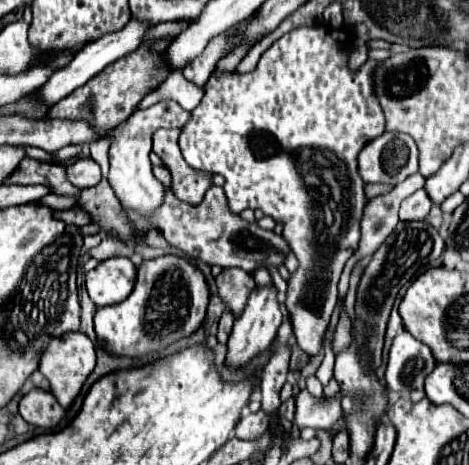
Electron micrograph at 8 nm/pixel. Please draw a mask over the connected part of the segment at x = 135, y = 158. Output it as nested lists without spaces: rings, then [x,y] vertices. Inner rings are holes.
[[[159,101],[153,107],[135,109],[133,115],[125,123],[119,123],[117,127],[113,127],[113,131],[109,131],[109,139],[111,139],[109,183],[115,189],[121,205],[139,211],[141,215],[151,215],[163,203],[165,191],[163,191],[163,185],[155,179],[155,175],[151,171],[151,161],[149,161],[151,135],[161,127],[175,127],[175,123],[179,123],[179,127],[183,127],[183,123],[187,119],[189,119],[189,111],[185,111],[179,103]]]

